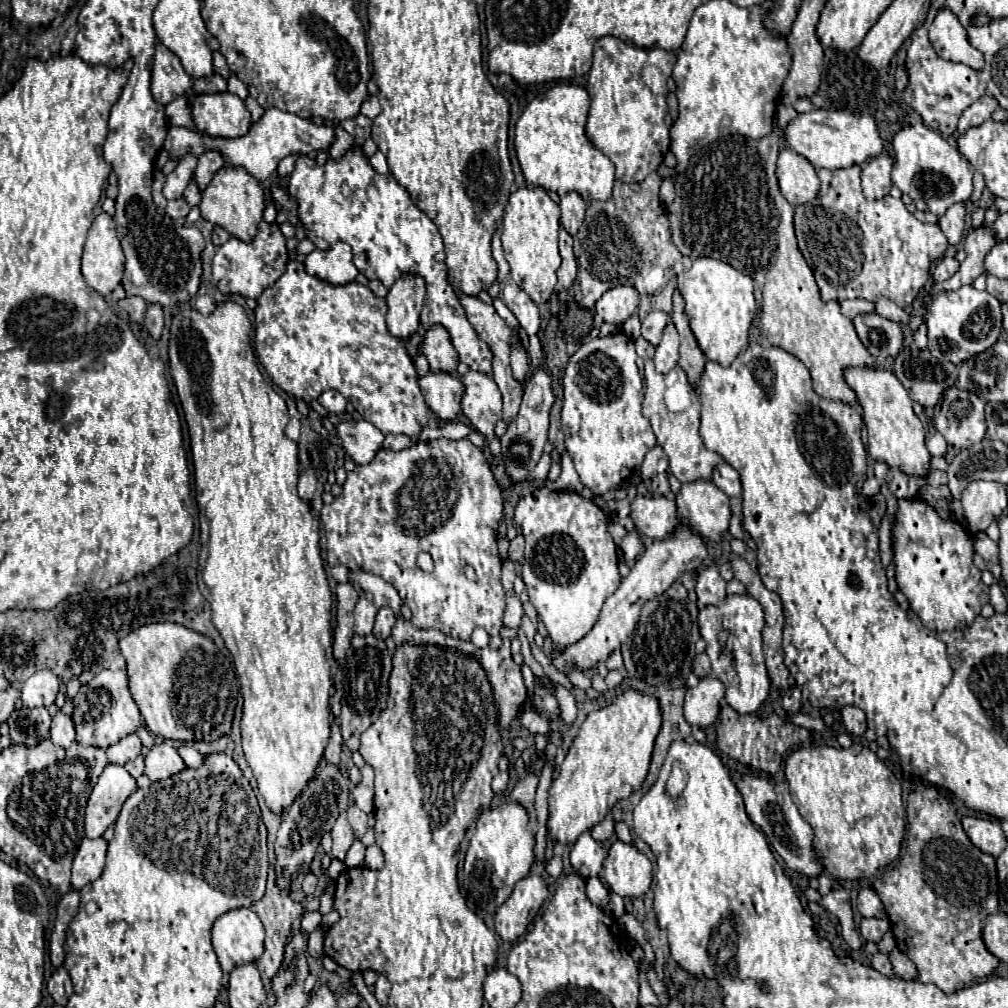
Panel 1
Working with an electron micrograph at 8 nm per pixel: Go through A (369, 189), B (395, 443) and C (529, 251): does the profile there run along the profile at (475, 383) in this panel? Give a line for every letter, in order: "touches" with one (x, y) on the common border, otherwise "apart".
A: touches (481, 371)
B: apart
C: apart

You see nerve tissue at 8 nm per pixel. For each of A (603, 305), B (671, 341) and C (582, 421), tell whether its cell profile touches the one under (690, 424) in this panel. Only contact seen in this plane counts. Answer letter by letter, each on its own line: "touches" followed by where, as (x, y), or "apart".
A: apart
B: touches (659, 371)
C: touches (643, 398)

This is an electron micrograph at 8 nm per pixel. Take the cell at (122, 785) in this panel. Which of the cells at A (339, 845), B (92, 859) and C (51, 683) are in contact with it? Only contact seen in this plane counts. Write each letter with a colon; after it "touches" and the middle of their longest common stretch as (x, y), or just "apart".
A: apart
B: touches (93, 838)
C: apart

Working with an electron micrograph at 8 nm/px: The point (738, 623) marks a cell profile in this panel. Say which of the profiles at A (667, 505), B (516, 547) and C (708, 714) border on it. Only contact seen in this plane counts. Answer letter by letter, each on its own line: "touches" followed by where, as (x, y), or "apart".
A: apart
B: apart
C: touches (722, 683)

